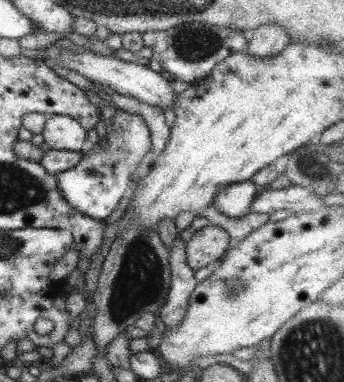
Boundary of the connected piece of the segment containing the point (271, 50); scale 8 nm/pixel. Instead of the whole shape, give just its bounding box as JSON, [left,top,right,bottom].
[246,24,290,58]

